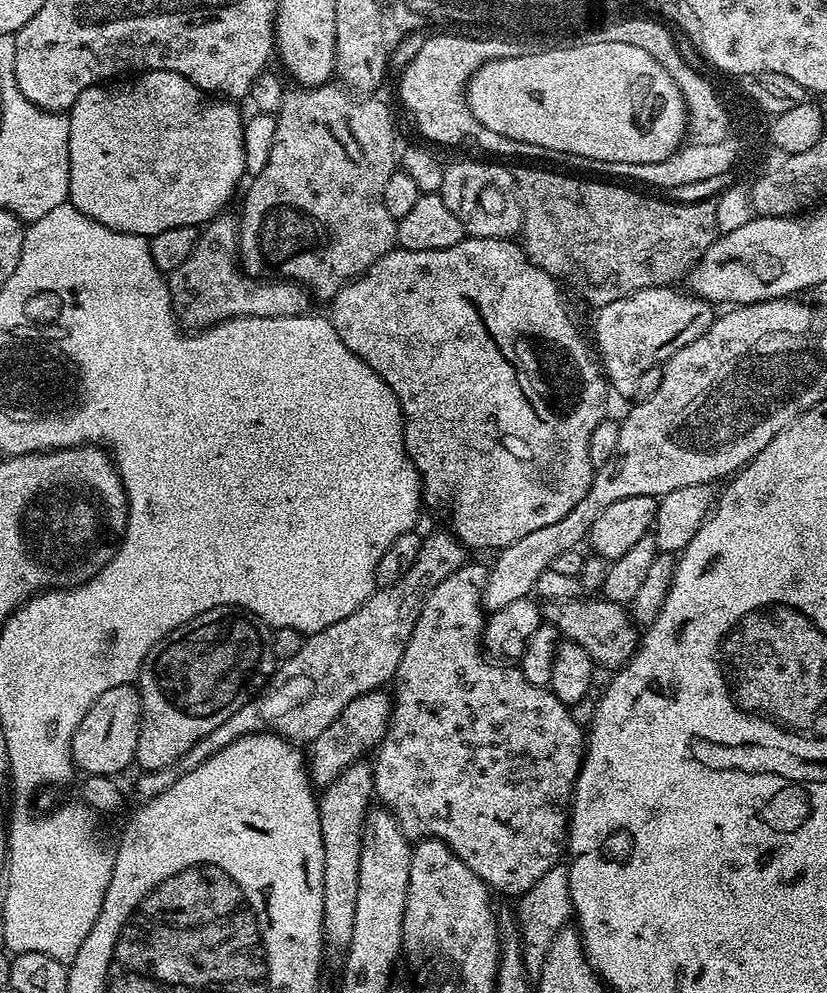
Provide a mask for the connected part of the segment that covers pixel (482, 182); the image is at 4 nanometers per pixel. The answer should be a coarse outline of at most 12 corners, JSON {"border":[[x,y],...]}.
{"border":[[448,164],[439,196],[469,237],[506,240],[524,207],[513,169]]}

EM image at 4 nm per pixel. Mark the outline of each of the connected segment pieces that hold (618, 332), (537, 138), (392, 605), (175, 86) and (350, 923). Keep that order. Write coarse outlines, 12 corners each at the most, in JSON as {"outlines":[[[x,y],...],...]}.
{"outlines":[[[668,286],[610,302],[600,320],[615,395],[694,342],[714,319]],[[639,46],[492,60],[486,130],[604,164],[685,143],[685,93]],[[425,535],[406,578],[311,633],[263,691],[194,742],[239,736],[316,740],[395,677],[420,607],[466,563]],[[170,70],[67,109],[68,200],[154,237],[221,215],[244,120]],[[372,764],[318,796],[324,943],[347,950]]]}

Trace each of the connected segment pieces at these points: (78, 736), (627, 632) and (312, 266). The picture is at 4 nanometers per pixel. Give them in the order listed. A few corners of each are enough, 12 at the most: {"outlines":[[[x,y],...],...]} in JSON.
{"outlines":[[[132,684],[106,690],[74,730],[73,765],[133,767],[142,713]],[[550,600],[542,616],[581,644],[593,665],[619,670],[636,655],[625,605]],[[292,86],[240,266],[330,302],[396,244],[392,112]]]}

